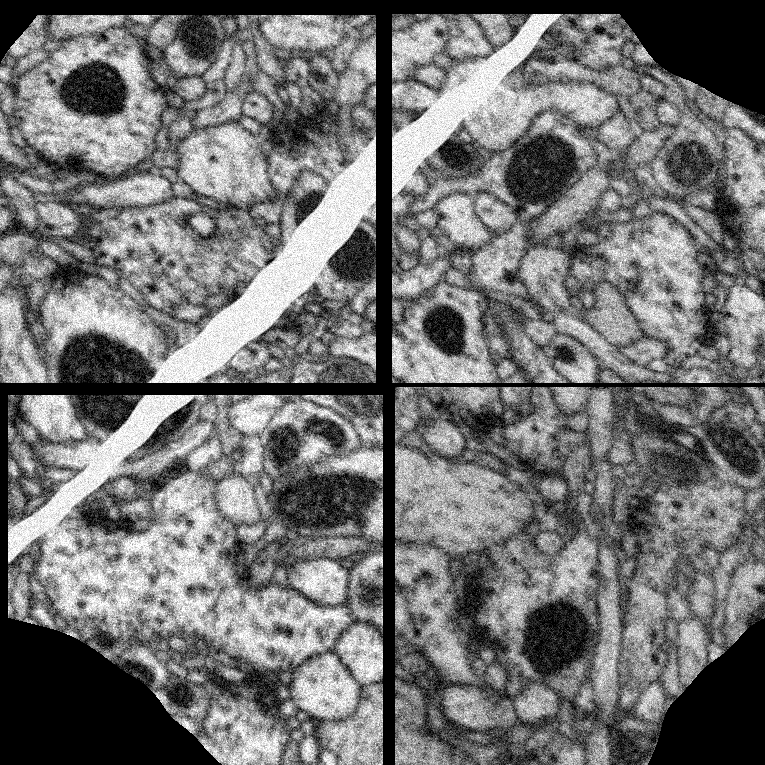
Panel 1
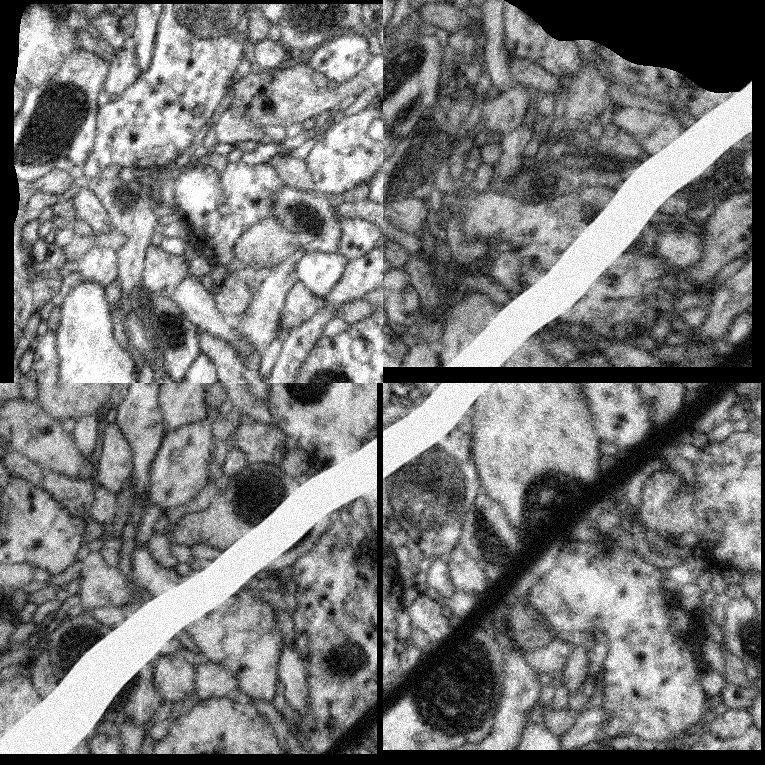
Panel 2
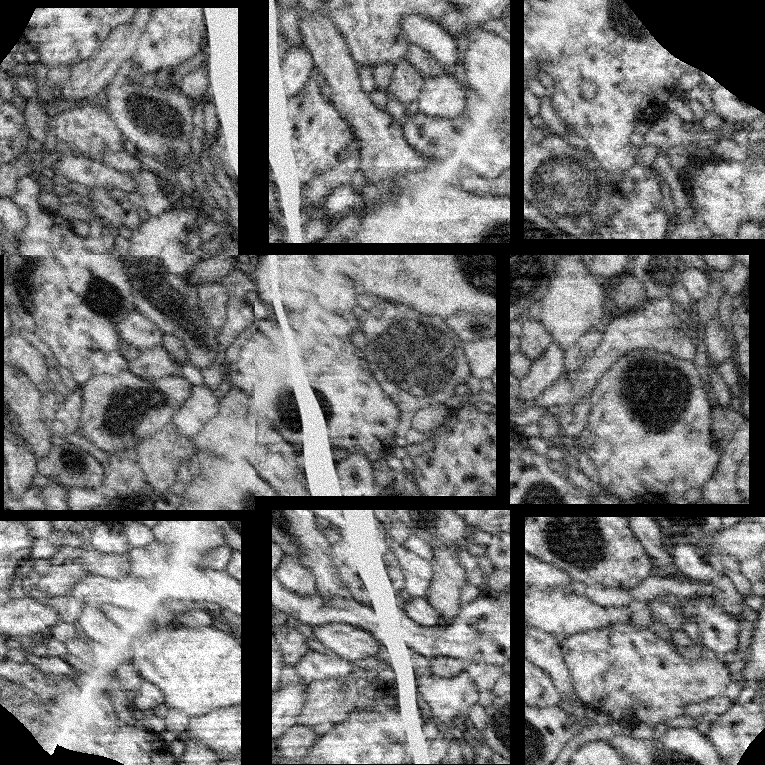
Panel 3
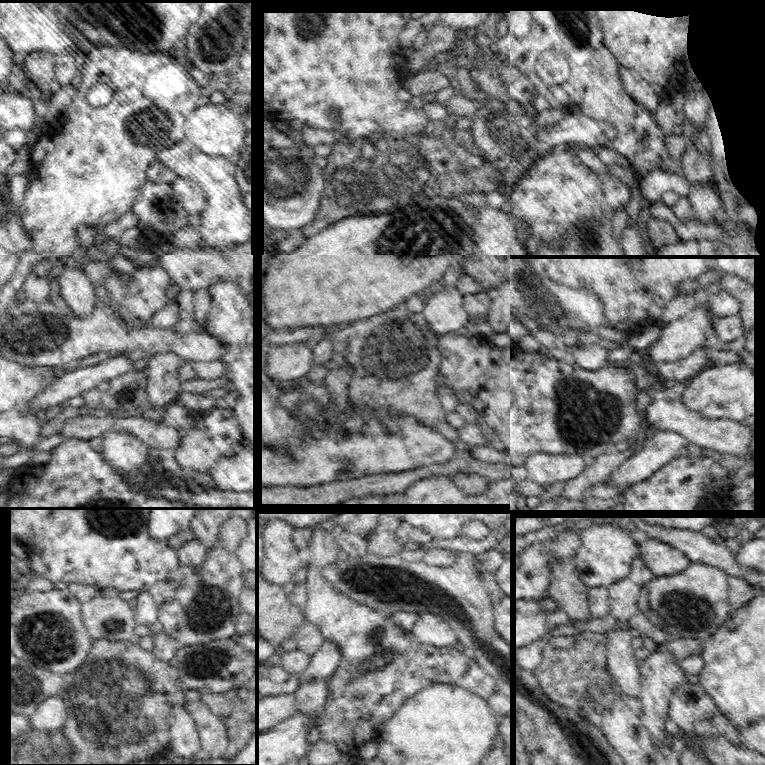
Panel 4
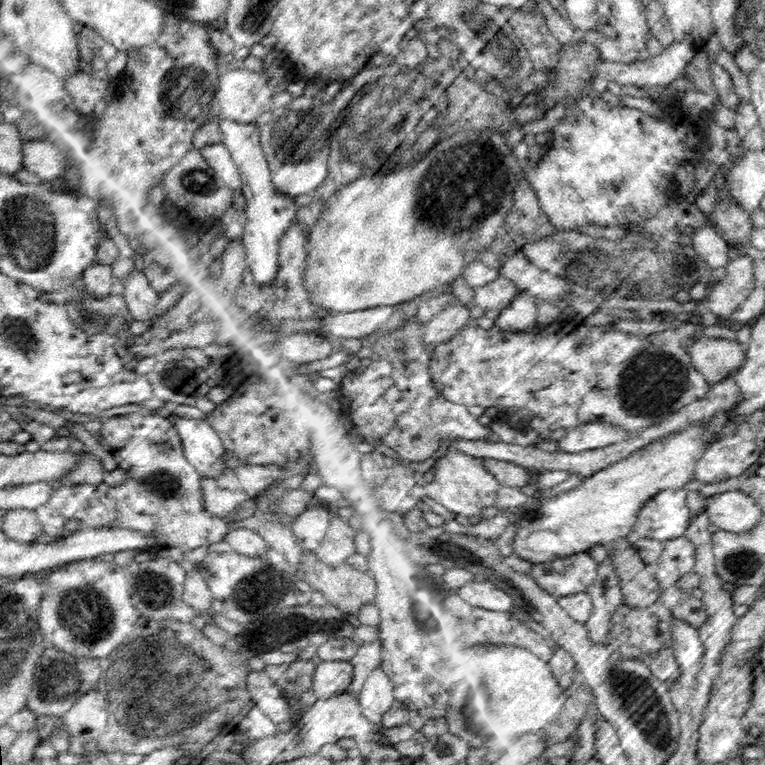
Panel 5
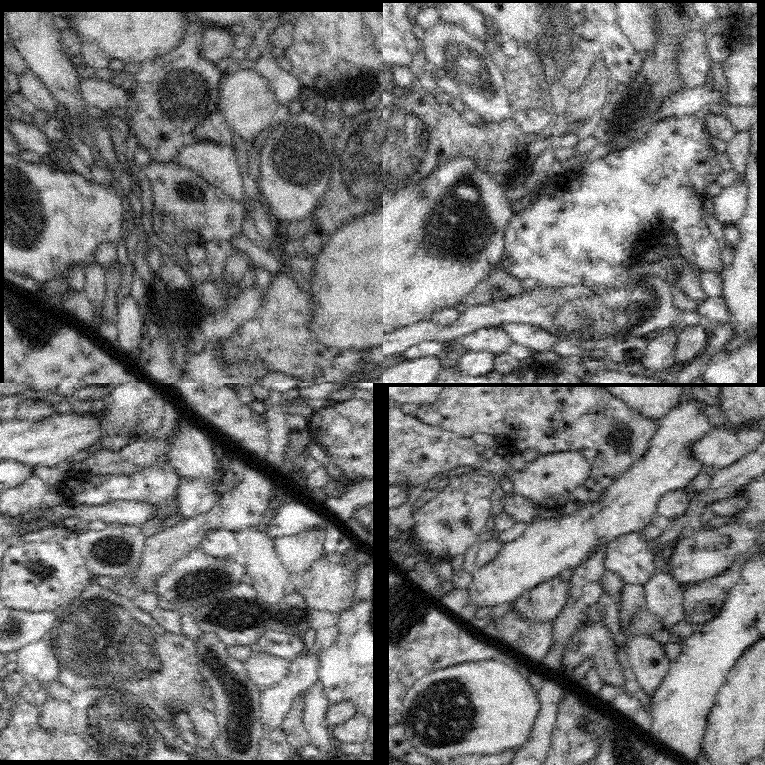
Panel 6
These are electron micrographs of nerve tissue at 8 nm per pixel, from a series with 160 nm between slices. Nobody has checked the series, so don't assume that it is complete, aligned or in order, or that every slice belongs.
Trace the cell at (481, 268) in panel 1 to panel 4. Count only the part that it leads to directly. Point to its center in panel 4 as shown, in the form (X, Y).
(312, 694)

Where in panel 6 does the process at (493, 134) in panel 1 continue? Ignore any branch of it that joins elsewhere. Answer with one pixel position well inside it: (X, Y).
(477, 707)

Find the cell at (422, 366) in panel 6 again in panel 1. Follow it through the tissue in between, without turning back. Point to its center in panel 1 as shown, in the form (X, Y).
(251, 414)

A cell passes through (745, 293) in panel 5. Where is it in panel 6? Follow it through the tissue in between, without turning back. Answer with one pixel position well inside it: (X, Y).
(660, 353)

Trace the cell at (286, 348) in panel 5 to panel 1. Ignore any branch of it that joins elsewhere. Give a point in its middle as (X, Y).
(444, 439)

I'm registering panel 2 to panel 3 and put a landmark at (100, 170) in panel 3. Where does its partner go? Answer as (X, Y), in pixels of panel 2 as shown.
(509, 119)

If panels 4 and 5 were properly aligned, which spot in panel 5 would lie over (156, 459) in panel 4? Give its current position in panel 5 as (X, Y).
(209, 434)

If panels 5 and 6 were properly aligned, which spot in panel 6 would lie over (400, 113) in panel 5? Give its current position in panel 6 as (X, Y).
(388, 149)

